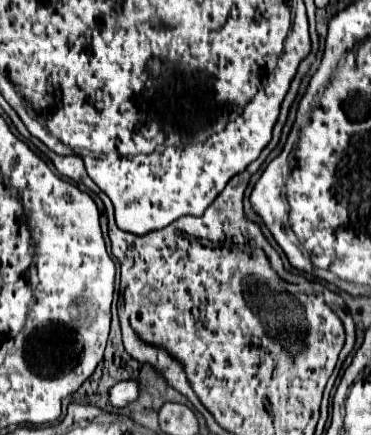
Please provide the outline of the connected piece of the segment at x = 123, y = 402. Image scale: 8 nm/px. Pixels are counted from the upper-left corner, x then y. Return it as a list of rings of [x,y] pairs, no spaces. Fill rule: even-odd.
[[[120,381],[108,391],[108,401],[112,407],[126,407],[130,401],[138,397],[138,383],[136,381]]]

